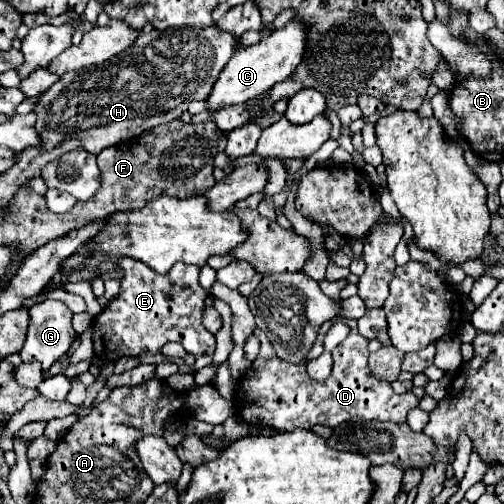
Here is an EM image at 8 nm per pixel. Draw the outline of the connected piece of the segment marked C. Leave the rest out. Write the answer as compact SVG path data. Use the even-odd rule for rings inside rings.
M290 21L282 29L274 31L270 37L262 37L258 45L252 45L244 51L234 53L234 57L228 61L228 65L222 69L216 85L212 87L210 95L206 97L206 109L208 111L220 111L230 105L240 105L250 99L260 97L266 93L274 83L284 81L290 77L290 73L298 67L302 61L302 53L306 49L306 31L304 23Z

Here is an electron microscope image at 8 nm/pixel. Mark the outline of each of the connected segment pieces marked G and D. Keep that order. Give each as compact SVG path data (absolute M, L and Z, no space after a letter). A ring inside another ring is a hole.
M46 299L42 305L34 305L30 309L30 327L28 337L24 343L24 349L20 351L22 361L38 361L42 363L42 369L50 369L54 361L58 361L74 343L76 331L72 329L72 311L62 303L54 299Z
M342 319L348 327L350 327L350 335L332 351L332 359L334 359L334 367L332 373L326 381L314 381L308 377L306 373L306 363L300 365L288 365L286 361L278 359L272 345L268 343L266 333L262 333L258 328L254 329L254 335L258 334L260 339L260 353L258 357L252 361L252 367L242 375L236 393L234 393L234 411L236 415L248 423L248 425L268 425L274 427L278 431L290 431L290 429L310 429L312 425L328 425L328 427L338 427L340 423L352 419L352 417L360 417L366 421L394 421L394 423L404 423L406 415L410 409L414 409L418 405L418 399L412 391L408 393L394 393L392 385L388 381L380 381L370 373L368 367L368 341L358 333L356 329L356 321L354 319Z

